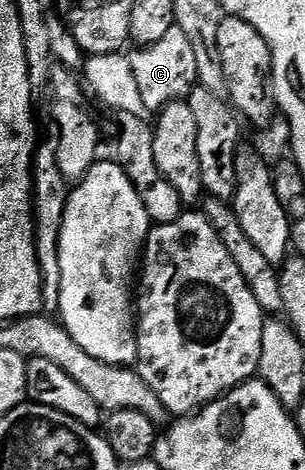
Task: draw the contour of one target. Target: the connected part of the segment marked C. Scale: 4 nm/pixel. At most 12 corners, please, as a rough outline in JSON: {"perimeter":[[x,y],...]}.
{"perimeter":[[179,25],[130,55],[149,113],[187,100],[200,70]]}

